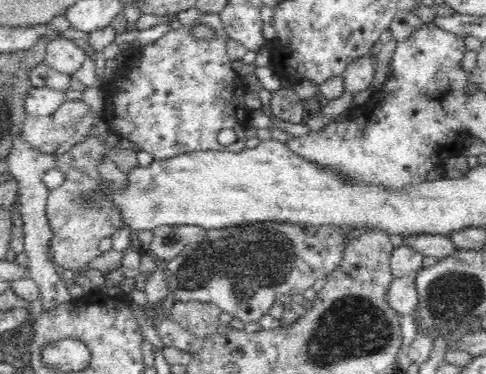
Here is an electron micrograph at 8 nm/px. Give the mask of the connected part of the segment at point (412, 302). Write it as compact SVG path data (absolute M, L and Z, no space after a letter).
M416 274L395 278L390 284L386 300L402 316L414 314L420 306L420 293L416 289Z

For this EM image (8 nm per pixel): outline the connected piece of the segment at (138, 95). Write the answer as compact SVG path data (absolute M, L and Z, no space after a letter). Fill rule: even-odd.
M196 7L196 20L200 21L200 24L208 25L215 32L214 38L198 39L184 27L179 27L176 30L168 30L164 36L154 41L152 44L142 47L141 56L139 60L134 63L134 66L126 68L119 66L117 68L118 72L128 72L126 78L116 78L112 84L107 83L103 86L105 92L105 108L102 112L102 119L106 121L107 130L116 134L120 139L126 139L132 142L132 144L138 148L138 151L148 153L153 160L168 160L170 158L190 155L191 153L199 151L227 151L230 153L240 153L246 148L246 141L248 138L246 138L244 134L246 134L248 128L247 124L249 122L251 110L249 110L245 104L245 96L248 89L243 80L243 76L238 76L232 68L233 61L230 60L230 56L228 56L228 40L230 40L230 35L226 32L226 27L224 26L224 23L222 23L219 13L200 11L200 9ZM224 129L232 129L236 132L237 141L235 143L229 146L222 146L218 142L218 133Z

